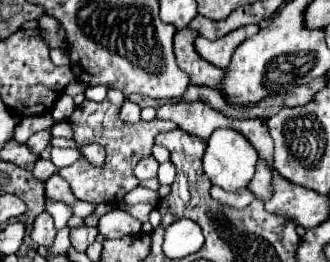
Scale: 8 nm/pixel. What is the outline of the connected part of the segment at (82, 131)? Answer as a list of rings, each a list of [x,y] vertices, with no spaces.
[[[114,89],[114,91],[108,91],[106,99],[100,101],[100,103],[84,101],[80,107],[76,107],[76,111],[70,117],[70,125],[74,129],[74,141],[76,143],[80,143],[80,145],[98,143],[106,149],[106,165],[104,167],[90,165],[82,157],[78,163],[70,165],[68,169],[58,171],[64,177],[64,181],[70,185],[74,197],[80,199],[80,201],[88,201],[88,203],[94,203],[94,205],[98,205],[98,203],[118,203],[128,191],[138,187],[140,181],[132,173],[134,165],[152,151],[154,137],[164,131],[164,123],[172,123],[172,121],[162,121],[162,119],[138,121],[138,123],[120,121],[118,113],[120,113],[122,103],[124,103],[124,95]]]

